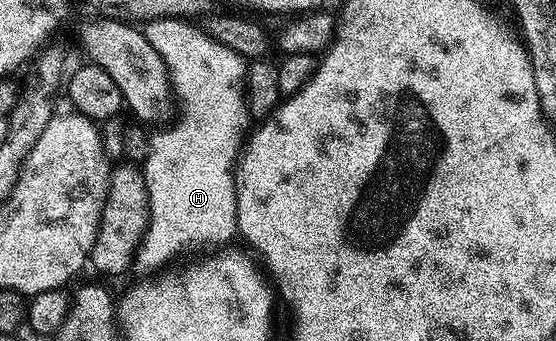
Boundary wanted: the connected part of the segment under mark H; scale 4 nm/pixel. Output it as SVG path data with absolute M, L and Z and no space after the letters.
M152 19L142 27L142 32L163 57L174 95L185 112L183 122L173 130L154 135L148 158L141 166L147 181L151 215L137 251L137 262L147 270L155 270L190 246L223 246L231 237L236 237L235 163L245 140L249 115L245 97L245 59L233 52L233 48L217 44L217 40L198 27L191 28L182 19Z

